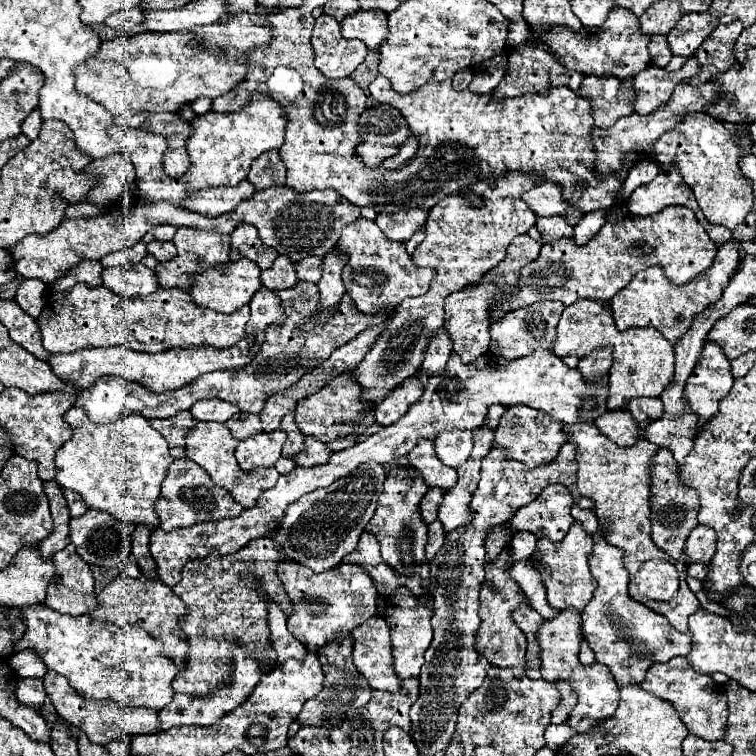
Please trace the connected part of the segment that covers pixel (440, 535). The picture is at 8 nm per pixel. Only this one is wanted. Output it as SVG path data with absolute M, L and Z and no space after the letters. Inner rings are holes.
M439 521L429 523L429 543L427 543L427 547L425 547L427 559L433 559L433 555L441 549L443 539L445 539L445 529L441 527L441 523L439 523Z

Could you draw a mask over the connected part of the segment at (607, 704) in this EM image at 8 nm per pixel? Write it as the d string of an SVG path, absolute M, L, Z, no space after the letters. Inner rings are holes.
M573 609L559 611L557 617L543 621L541 627L537 629L537 643L539 643L539 649L541 649L539 657L541 657L541 675L543 675L543 679L547 679L547 681L565 681L579 695L577 707L573 709L573 713L567 719L567 723L577 733L585 733L593 725L597 725L597 721L609 719L615 713L617 705L619 705L619 685L615 683L609 667L605 667L601 663L593 663L589 667L583 667L579 663L577 655L579 655L581 641L583 641L581 613L573 611Z

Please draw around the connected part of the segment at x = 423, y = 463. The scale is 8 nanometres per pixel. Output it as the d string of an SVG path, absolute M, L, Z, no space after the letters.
M419 439L417 447L409 451L407 459L409 465L413 465L423 475L429 487L441 487L443 491L447 491L457 483L457 471L437 459L435 447L429 439Z

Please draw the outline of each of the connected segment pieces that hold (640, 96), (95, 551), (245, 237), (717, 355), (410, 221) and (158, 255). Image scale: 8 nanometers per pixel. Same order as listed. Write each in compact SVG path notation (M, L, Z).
M689 57L687 63L679 71L665 71L661 67L647 67L641 71L641 75L635 75L633 79L633 91L635 91L635 101L633 101L633 111L639 115L649 115L657 107L665 105L671 95L675 85L681 81L695 77L699 73L699 65L695 57Z
M87 509L81 517L71 517L69 531L71 531L71 543L77 547L77 553L81 559L89 565L101 565L101 567L117 567L129 557L129 545L131 545L131 533L135 525L119 521L117 517L99 511L99 509Z
M239 223L231 233L231 261L239 261L241 257L255 261L261 269L269 269L277 259L277 251L263 245L253 225Z
M705 341L699 363L697 363L693 375L687 379L687 385L685 385L685 399L689 399L689 407L693 407L693 411L697 411L697 419L701 419L701 427L697 427L697 431L701 431L703 425L713 415L717 415L719 401L729 393L731 385L733 385L733 375L731 375L729 359L725 357L725 353L721 351L721 347L717 343Z
M423 209L413 211L395 211L393 215L377 215L375 223L383 231L383 235L391 241L407 241L415 231L423 227L427 213Z
M153 241L153 243L147 243L147 253L159 261L169 261L177 255L177 249L173 241Z

